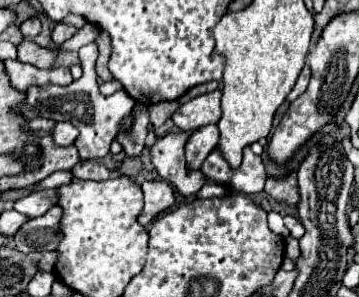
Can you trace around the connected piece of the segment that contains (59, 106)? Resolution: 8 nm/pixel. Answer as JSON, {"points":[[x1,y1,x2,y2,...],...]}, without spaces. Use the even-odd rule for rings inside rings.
{"points":[[90,42,78,50,80,62,84,68,82,78,74,80,70,86,44,86,44,88,28,88,26,90,26,104,24,116,28,120,44,116,56,122,70,120,80,136,76,138,76,148,80,152,80,160,100,160,110,154,110,144,118,136,122,128,122,120,132,112,134,100,126,92,118,92,112,96,102,96,98,90,98,74,96,74,96,58,98,58,98,44]]}

